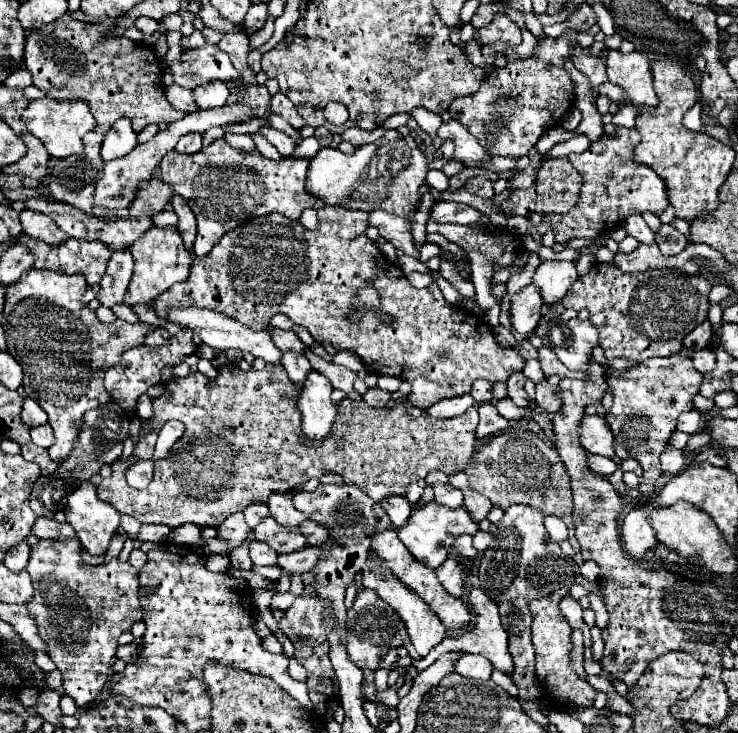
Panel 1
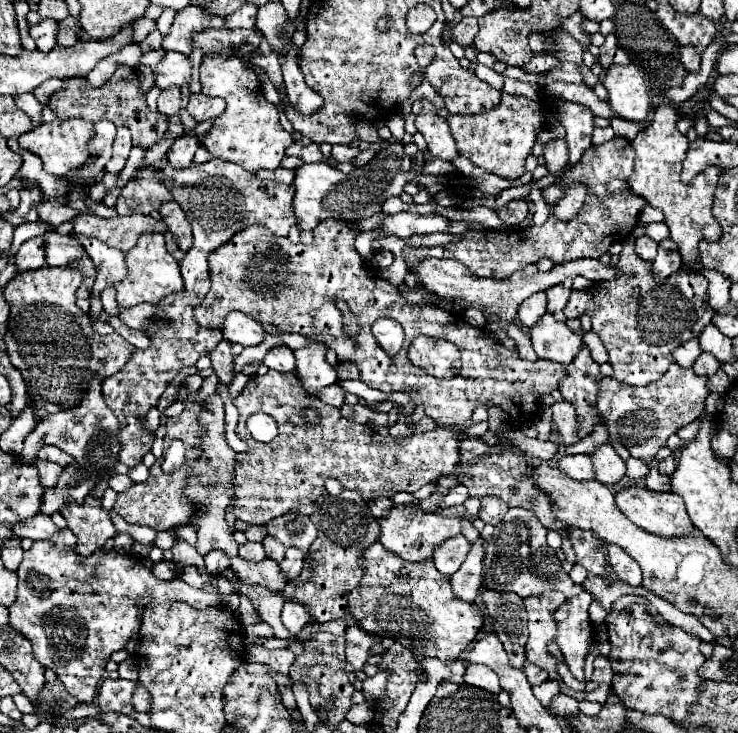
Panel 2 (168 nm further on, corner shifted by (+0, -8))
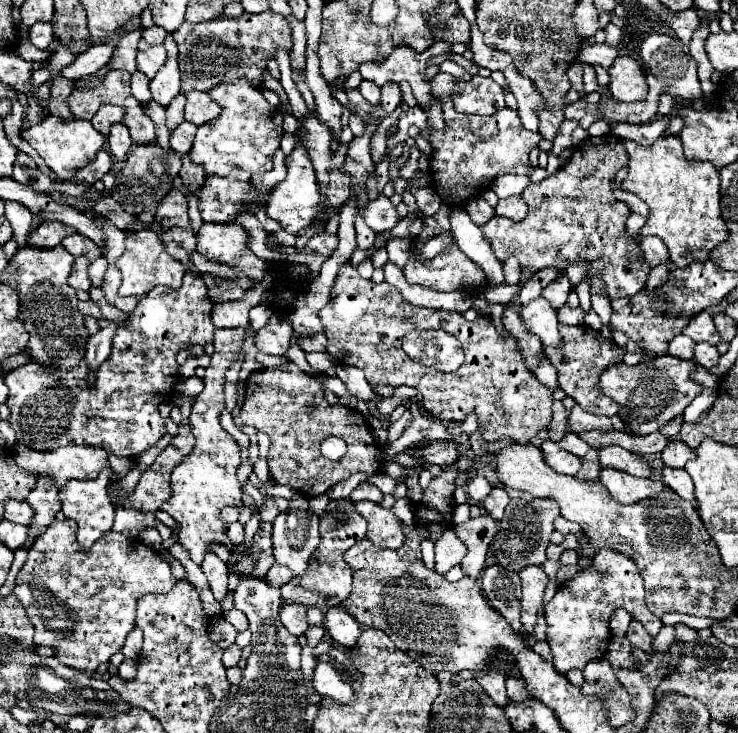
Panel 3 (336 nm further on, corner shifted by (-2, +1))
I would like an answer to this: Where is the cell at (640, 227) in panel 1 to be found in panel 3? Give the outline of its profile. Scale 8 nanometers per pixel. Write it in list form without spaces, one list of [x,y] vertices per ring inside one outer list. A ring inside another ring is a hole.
[[[648,236],[648,238],[642,238],[642,250],[644,250],[644,256],[648,260],[650,266],[660,266],[660,264],[666,264],[668,266],[668,248],[666,244],[656,238],[656,236]]]

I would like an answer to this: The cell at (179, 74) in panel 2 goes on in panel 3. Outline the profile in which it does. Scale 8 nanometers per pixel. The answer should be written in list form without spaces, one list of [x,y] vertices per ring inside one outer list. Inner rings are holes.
[[[140,40],[136,56],[136,66],[140,72],[144,72],[148,78],[154,78],[164,62],[166,62],[166,50],[162,44],[150,46],[144,40]]]

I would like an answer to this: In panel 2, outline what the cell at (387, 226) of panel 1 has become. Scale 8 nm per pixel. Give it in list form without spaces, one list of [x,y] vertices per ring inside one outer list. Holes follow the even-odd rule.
[[[426,257],[422,261],[418,261],[416,265],[412,265],[408,269],[428,291],[434,291],[446,299],[460,299],[472,307],[480,307],[480,309],[492,309],[500,315],[500,331],[506,331],[504,325],[506,323],[514,323],[516,313],[518,313],[518,305],[538,293],[538,291],[546,291],[552,285],[562,283],[564,279],[574,279],[576,275],[582,275],[590,281],[610,281],[618,277],[618,269],[616,265],[608,263],[600,263],[598,259],[582,259],[582,261],[570,261],[570,263],[562,263],[562,265],[554,265],[550,271],[546,273],[538,273],[536,277],[524,277],[520,275],[520,271],[516,271],[512,277],[498,281],[498,279],[484,279],[484,277],[476,277],[474,273],[470,273],[470,269],[466,269],[466,265],[452,261],[452,259],[436,259],[436,257]]]

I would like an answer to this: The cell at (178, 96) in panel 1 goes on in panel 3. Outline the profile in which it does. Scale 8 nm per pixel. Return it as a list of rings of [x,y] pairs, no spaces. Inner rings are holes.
[[[172,34],[166,36],[164,42],[166,48],[166,64],[160,68],[160,72],[150,80],[150,90],[152,90],[152,98],[162,104],[168,106],[174,96],[180,92],[180,70],[178,70],[178,52],[176,52],[176,42],[172,40]]]

